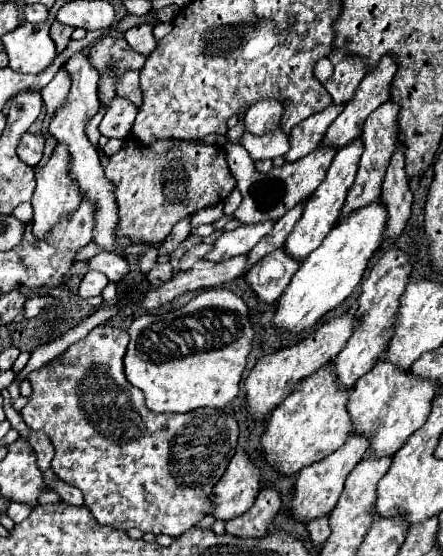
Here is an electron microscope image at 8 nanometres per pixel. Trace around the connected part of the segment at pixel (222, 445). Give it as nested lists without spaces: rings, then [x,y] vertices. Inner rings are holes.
[[[111,325],[95,327],[87,337],[73,343],[63,355],[59,355],[57,359],[49,361],[43,369],[29,375],[29,381],[33,383],[33,393],[31,393],[31,401],[21,409],[21,417],[33,431],[43,431],[51,439],[51,443],[55,447],[55,457],[51,461],[55,475],[61,481],[83,491],[85,505],[89,505],[89,509],[91,509],[91,513],[93,513],[93,517],[97,519],[99,525],[111,525],[113,529],[119,529],[119,531],[127,531],[131,527],[137,527],[143,533],[153,533],[153,535],[165,533],[165,535],[171,535],[171,537],[179,537],[181,533],[185,533],[187,529],[197,525],[209,511],[215,509],[215,503],[211,501],[211,493],[213,493],[213,487],[219,483],[221,475],[225,473],[229,461],[235,455],[239,425],[233,417],[229,417],[227,413],[223,413],[219,409],[195,409],[195,411],[189,411],[185,415],[165,415],[165,413],[149,411],[147,405],[145,405],[145,395],[141,395],[141,391],[137,387],[129,385],[129,381],[125,379],[123,357],[125,357],[125,351],[127,351],[127,343],[129,343],[129,335],[125,331],[115,329]]]

